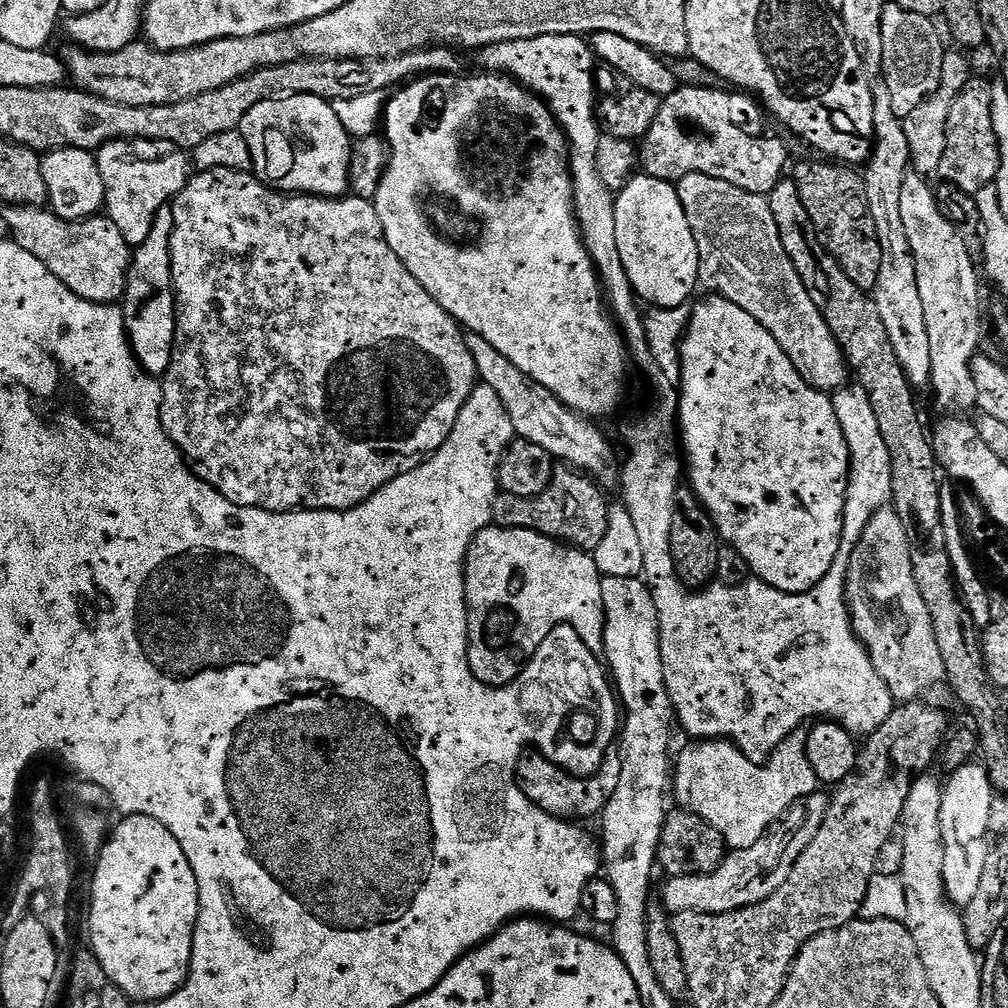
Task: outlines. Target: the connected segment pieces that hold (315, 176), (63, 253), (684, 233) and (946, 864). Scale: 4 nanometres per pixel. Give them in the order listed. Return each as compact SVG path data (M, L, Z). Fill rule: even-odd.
M313 96L258 102L238 131L249 146L252 168L262 183L277 192L340 198L349 191L353 137L338 122L335 107Z
M8 206L3 211L2 218L7 222L15 244L48 268L50 274L78 294L78 298L86 298L101 306L115 305L123 297L133 249L128 247L126 238L122 238L122 230L118 230L112 220L103 215L93 216L90 220L63 220L43 207Z
M637 174L622 191L615 193L615 197L614 223L618 230L618 254L622 254L622 266L626 266L626 278L630 278L633 292L641 301L649 300L649 305L658 308L688 304L693 299L692 291L700 284L700 259L686 210L682 210L682 202L676 193L676 184L647 174Z
M971 762L951 773L952 780L943 785L944 797L940 811L940 833L944 857L942 858L942 878L946 886L948 901L963 910L974 898L985 869L987 852L987 823L994 799L994 789L988 771L983 763Z

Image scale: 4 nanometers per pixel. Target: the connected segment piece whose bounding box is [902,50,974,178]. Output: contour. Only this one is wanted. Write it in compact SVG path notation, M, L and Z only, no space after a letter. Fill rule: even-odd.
M945 51L942 58L942 82L938 82L938 90L934 90L934 94L930 94L930 98L926 98L926 102L922 102L922 106L918 106L918 110L912 111L902 120L906 132L906 142L910 146L912 155L911 171L917 172L919 176L925 178L935 177L940 171L942 153L946 150L946 122L950 118L950 106L954 102L954 98L958 98L962 86L966 86L966 82L973 79L974 76L967 58L964 57L967 55L963 51L955 51Z

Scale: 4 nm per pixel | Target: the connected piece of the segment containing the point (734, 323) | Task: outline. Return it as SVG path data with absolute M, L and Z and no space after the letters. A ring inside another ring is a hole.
M708 294L705 297L705 300L695 301L684 339L680 341L678 431L682 437L682 452L686 457L687 479L688 476L692 479L692 491L704 503L704 509L712 515L721 541L738 554L742 554L742 558L746 558L755 579L769 584L779 592L809 592L818 582L822 582L822 578L826 578L840 549L840 537L844 535L842 522L844 499L848 489L848 447L842 434L842 426L838 426L838 414L834 414L832 396L806 383L802 374L798 374L794 362L790 362L790 358L782 350L782 346L778 346L774 334L770 334L770 330L766 330L757 320L750 318L750 314L742 310L742 306L734 306L734 302L730 302L724 296Z

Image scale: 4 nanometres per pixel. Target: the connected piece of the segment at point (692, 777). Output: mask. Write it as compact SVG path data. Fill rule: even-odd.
M807 731L791 732L763 764L747 760L731 740L700 738L688 742L692 744L674 760L674 792L676 788L679 807L710 822L729 849L754 846L791 804L799 805L812 795L814 777L810 758L806 758L807 741Z

